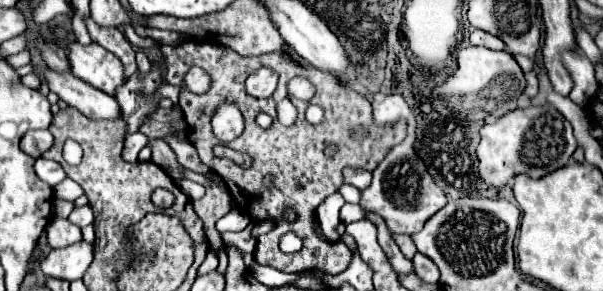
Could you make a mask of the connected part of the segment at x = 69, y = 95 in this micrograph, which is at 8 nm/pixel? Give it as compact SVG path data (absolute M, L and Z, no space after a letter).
M46 69L46 81L50 83L50 91L54 91L64 103L76 107L82 115L102 121L102 119L118 119L122 111L118 109L118 101L92 85L82 83L72 73L54 73Z

